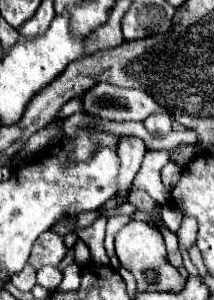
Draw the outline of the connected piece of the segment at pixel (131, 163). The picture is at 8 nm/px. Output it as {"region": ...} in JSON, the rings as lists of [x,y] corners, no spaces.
{"region":[[[125,136],[125,138],[121,138],[117,152],[119,152],[121,166],[119,166],[119,194],[115,194],[115,196],[125,198],[131,190],[135,174],[141,168],[141,160],[143,160],[143,154],[147,152],[147,148],[141,138]]]}

